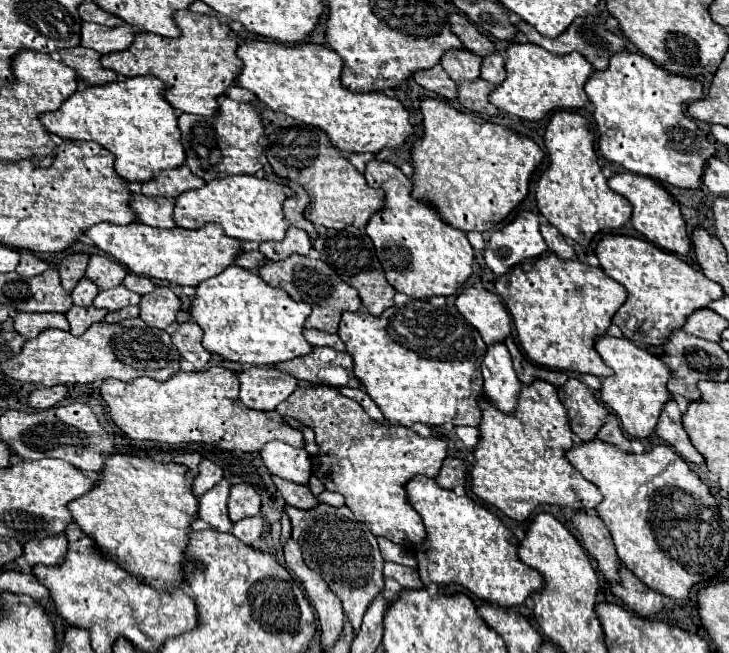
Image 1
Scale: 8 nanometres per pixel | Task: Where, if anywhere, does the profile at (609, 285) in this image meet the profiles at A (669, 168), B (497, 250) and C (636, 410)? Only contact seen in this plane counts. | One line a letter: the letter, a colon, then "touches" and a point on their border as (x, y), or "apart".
A: apart
B: touches (520, 263)
C: touches (600, 357)

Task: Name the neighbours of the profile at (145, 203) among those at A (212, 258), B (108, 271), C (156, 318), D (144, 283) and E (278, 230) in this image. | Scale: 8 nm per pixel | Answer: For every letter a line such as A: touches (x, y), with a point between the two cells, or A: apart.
A: touches (155, 226)
B: apart
C: apart
D: apart
E: touches (172, 213)

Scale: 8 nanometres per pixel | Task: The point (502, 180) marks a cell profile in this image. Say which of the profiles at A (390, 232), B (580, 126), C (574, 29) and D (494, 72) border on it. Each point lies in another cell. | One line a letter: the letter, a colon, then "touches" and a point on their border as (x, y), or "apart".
A: touches (436, 208)
B: touches (545, 153)
C: apart
D: apart

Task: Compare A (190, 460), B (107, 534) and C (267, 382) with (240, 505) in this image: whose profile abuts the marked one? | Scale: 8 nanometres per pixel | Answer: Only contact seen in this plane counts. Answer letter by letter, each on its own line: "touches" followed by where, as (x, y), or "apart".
A: apart
B: apart
C: apart

